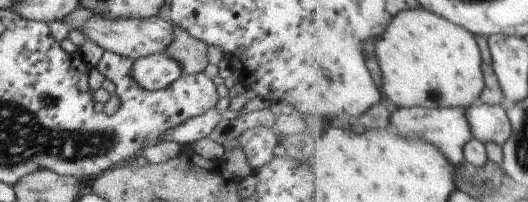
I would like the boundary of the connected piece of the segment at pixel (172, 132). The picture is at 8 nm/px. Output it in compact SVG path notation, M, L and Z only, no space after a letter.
M213 108L211 111L199 115L199 117L193 117L189 121L185 121L185 123L181 123L181 125L165 131L163 137L161 137L161 141L176 141L181 146L191 145L195 141L207 138L211 131L217 127L217 123L228 115L228 112L222 114L221 111Z

